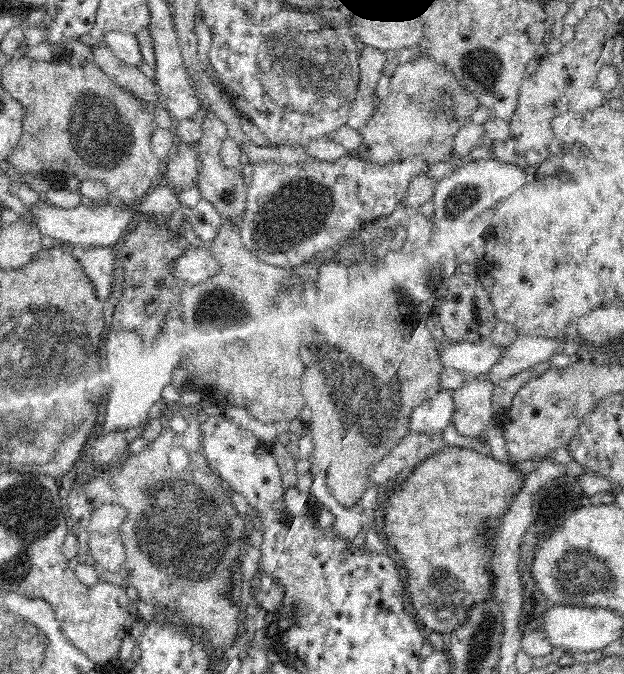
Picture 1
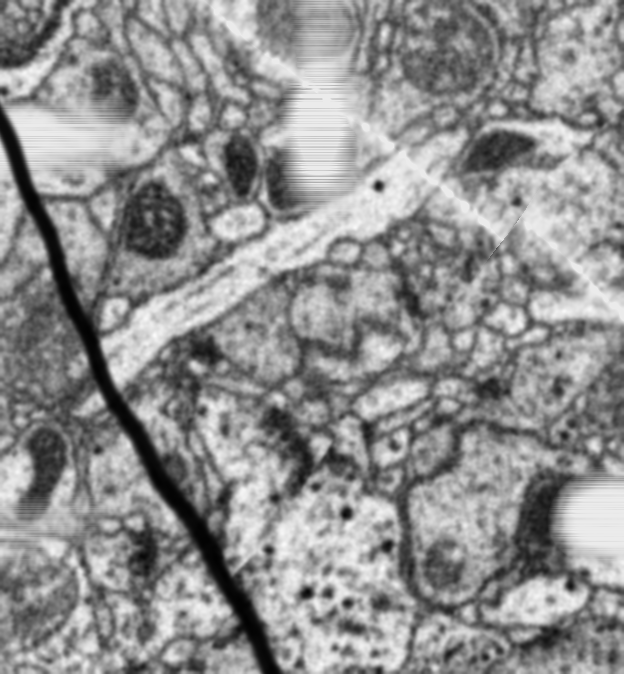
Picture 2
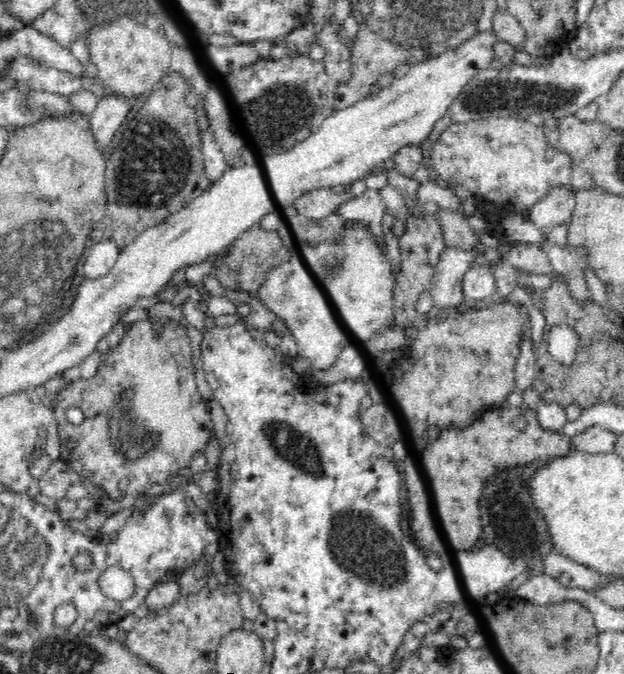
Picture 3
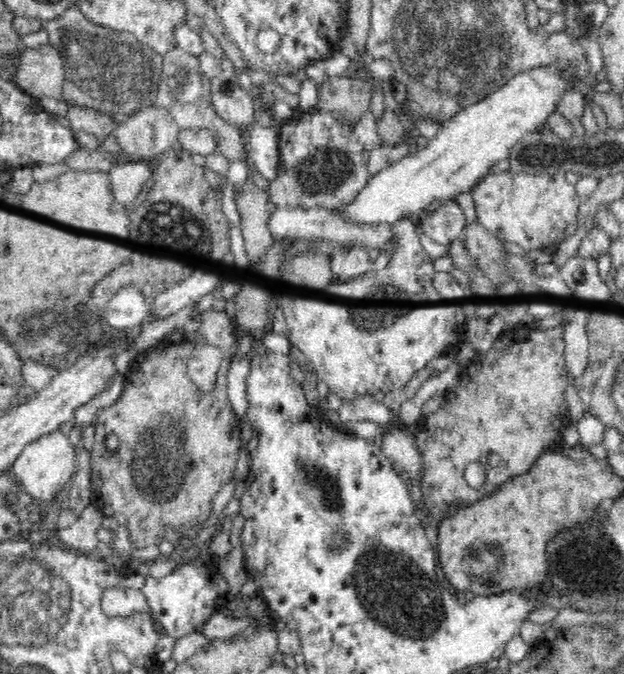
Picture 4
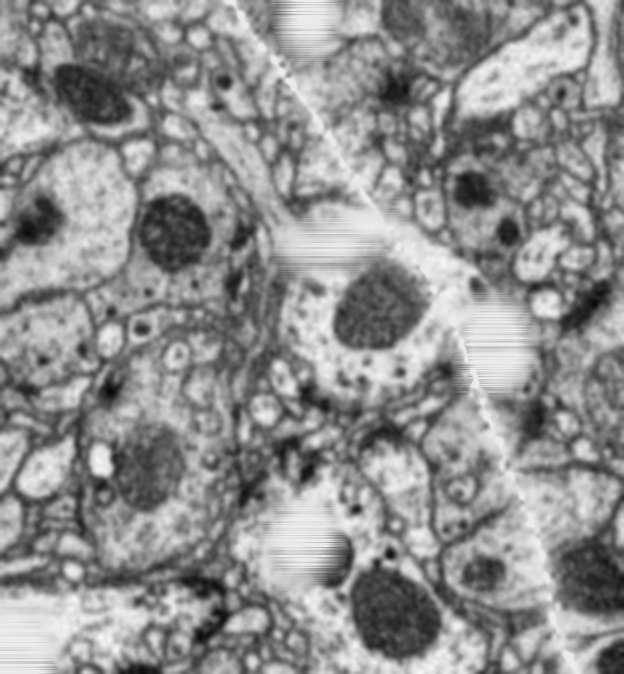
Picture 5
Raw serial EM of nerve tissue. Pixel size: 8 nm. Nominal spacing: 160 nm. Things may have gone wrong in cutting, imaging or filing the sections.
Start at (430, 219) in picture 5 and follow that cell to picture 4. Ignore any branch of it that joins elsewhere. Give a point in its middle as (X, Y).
(446, 227)

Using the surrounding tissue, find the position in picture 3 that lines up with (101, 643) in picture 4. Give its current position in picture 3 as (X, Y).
(68, 601)

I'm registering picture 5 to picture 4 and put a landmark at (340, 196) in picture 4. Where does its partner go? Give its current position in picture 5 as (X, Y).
(339, 183)

